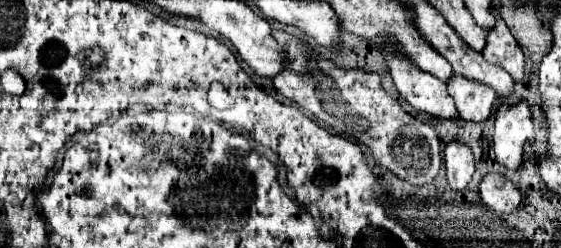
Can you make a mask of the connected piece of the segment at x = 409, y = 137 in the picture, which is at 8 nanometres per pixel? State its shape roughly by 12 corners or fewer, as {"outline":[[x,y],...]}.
{"outline":[[294,35],[272,79],[320,123],[370,135],[380,165],[414,187],[438,177],[436,129],[378,73],[336,69]]}

